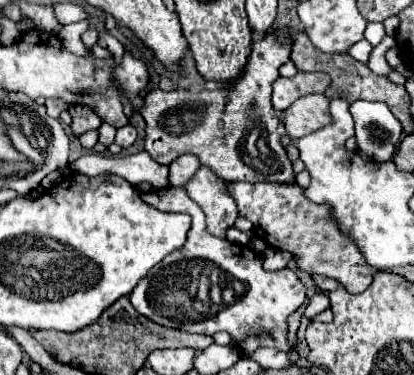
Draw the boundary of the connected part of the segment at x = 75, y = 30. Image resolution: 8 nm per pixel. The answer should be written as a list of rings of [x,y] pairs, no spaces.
[[[82,20],[82,22],[76,22],[76,24],[70,24],[70,26],[64,26],[64,30],[58,34],[58,38],[62,40],[62,44],[76,56],[88,56],[92,54],[90,48],[84,46],[82,42],[82,34],[88,30],[88,20]]]

